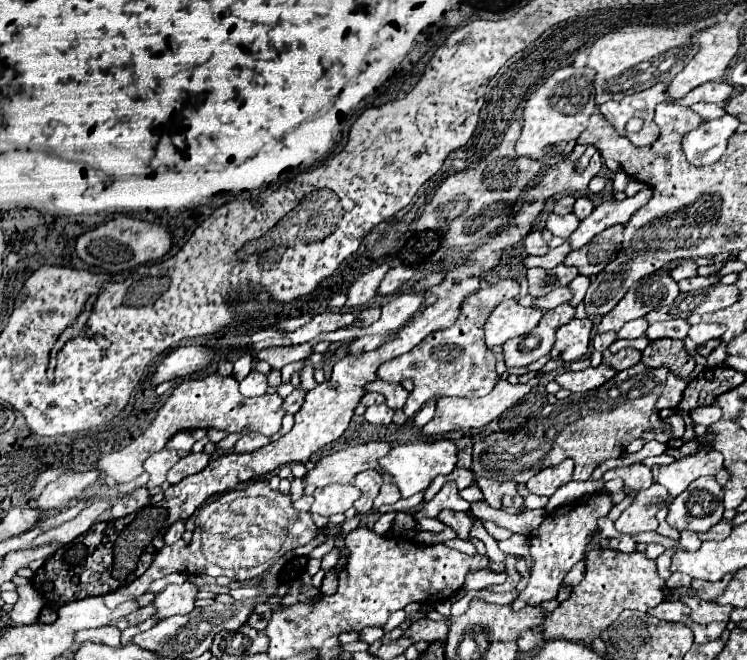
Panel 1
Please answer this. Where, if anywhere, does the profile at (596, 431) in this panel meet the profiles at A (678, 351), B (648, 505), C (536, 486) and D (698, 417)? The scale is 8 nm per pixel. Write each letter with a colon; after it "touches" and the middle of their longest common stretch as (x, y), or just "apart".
A: touches (655, 367)
B: apart
C: touches (556, 465)
D: apart

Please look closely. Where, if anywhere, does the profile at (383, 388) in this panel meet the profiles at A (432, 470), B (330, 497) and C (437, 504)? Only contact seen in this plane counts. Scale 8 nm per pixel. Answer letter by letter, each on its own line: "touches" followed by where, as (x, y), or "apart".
A: apart
B: apart
C: apart

